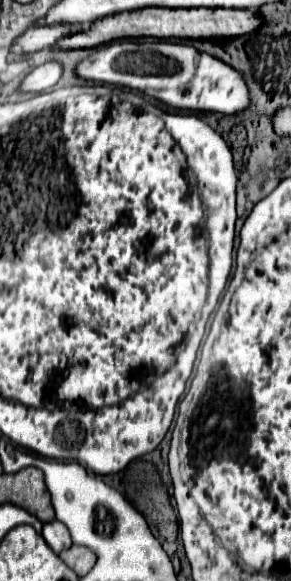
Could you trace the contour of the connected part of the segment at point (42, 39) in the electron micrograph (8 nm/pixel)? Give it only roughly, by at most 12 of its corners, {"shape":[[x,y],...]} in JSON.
{"shape":[[34,26],[16,42],[28,54],[54,46],[82,26]]}

